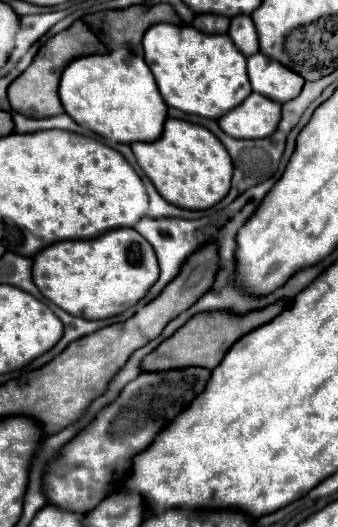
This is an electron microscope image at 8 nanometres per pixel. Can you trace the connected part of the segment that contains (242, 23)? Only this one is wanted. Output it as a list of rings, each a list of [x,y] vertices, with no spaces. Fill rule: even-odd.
[[[234,16],[228,36],[244,56],[252,56],[258,50],[258,36],[250,16]]]

